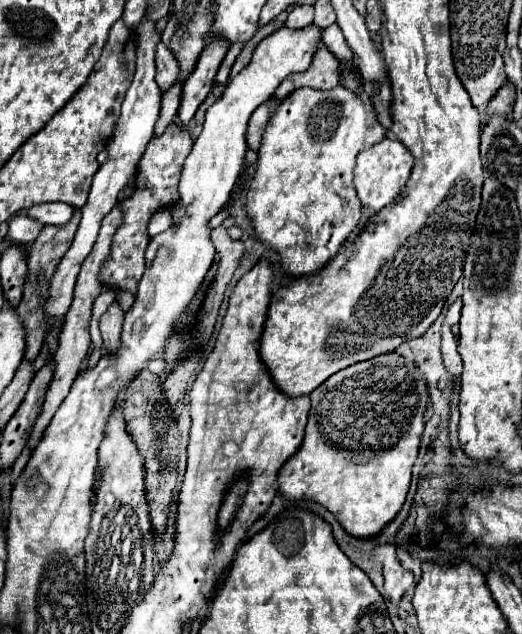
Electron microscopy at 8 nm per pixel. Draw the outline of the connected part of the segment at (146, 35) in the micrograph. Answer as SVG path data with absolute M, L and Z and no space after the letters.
M143 18L143 22L135 28L137 34L137 72L133 78L131 88L125 94L123 100L123 108L121 108L121 118L113 130L111 142L107 144L109 150L109 158L105 164L101 164L101 168L97 170L93 184L91 184L91 192L87 198L87 204L83 206L83 218L81 224L77 228L75 240L71 244L71 248L67 250L67 254L63 256L63 260L57 266L53 284L51 284L51 298L47 302L47 330L51 328L51 318L59 318L61 322L65 320L65 312L67 306L71 304L73 298L73 286L75 286L75 278L79 274L79 268L83 264L83 260L89 256L95 238L99 234L99 224L103 220L103 216L117 204L117 194L121 192L121 188L127 184L127 180L135 174L137 164L145 152L145 146L149 144L149 140L153 138L153 126L157 122L159 116L159 102L161 102L161 92L159 86L155 84L155 52L157 52L157 44L161 40L161 34L155 30L155 22L149 18Z

